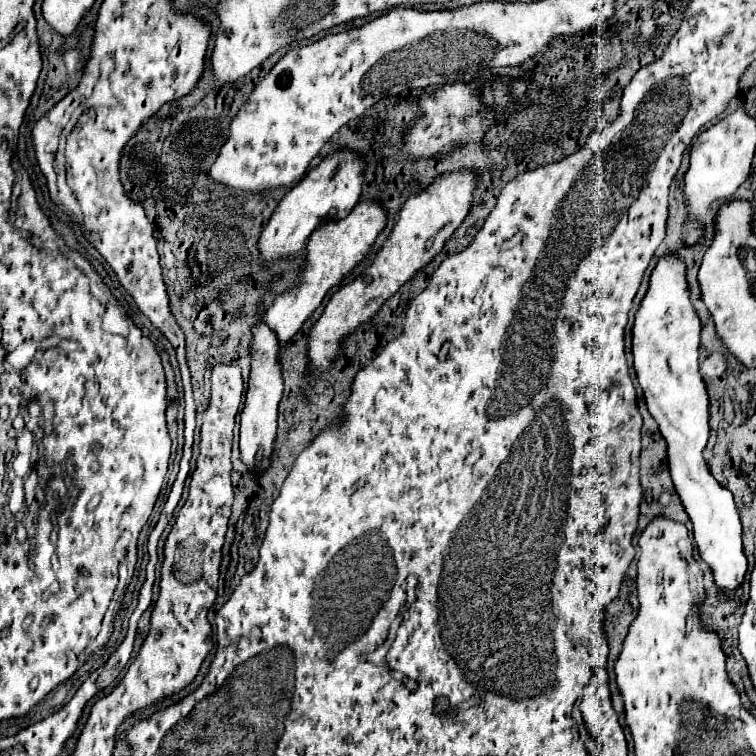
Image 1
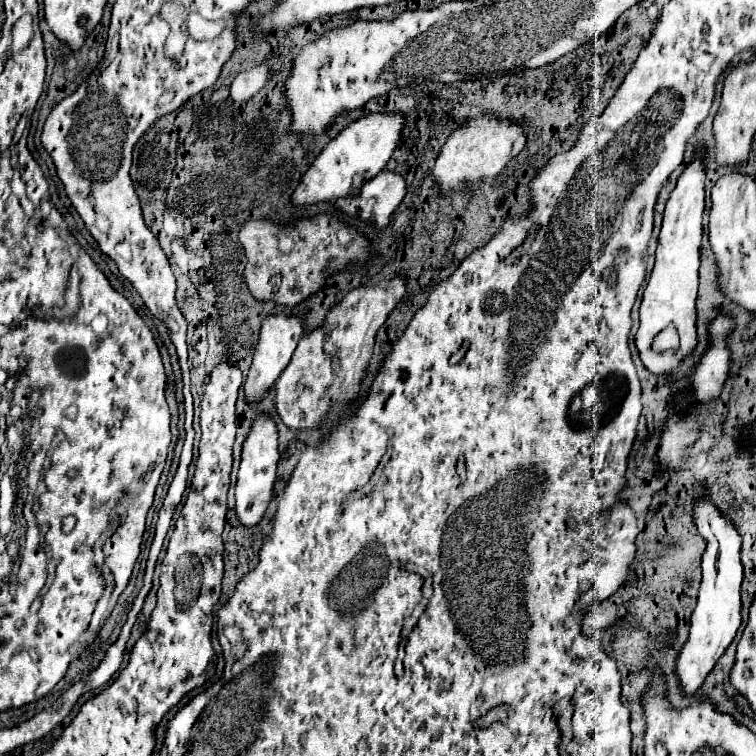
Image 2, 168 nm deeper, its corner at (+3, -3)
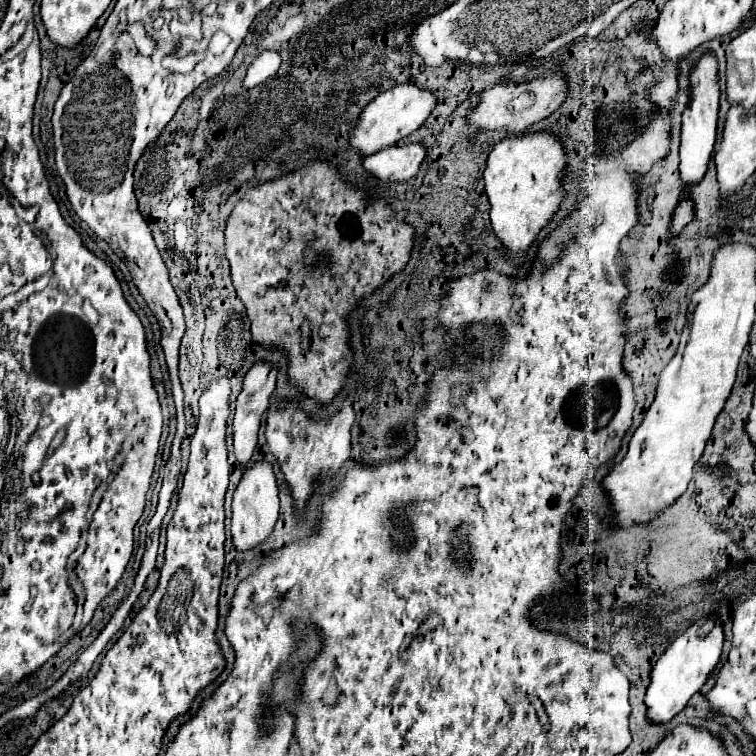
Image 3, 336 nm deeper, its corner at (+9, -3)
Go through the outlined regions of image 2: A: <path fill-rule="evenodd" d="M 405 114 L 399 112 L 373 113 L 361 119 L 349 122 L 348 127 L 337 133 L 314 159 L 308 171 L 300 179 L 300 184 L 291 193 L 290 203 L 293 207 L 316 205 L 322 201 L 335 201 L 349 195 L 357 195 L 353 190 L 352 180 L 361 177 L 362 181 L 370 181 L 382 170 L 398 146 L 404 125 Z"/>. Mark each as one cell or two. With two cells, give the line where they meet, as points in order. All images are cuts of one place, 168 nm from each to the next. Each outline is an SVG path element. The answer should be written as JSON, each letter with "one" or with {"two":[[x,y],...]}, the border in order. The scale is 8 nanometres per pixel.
{"A":"one"}

